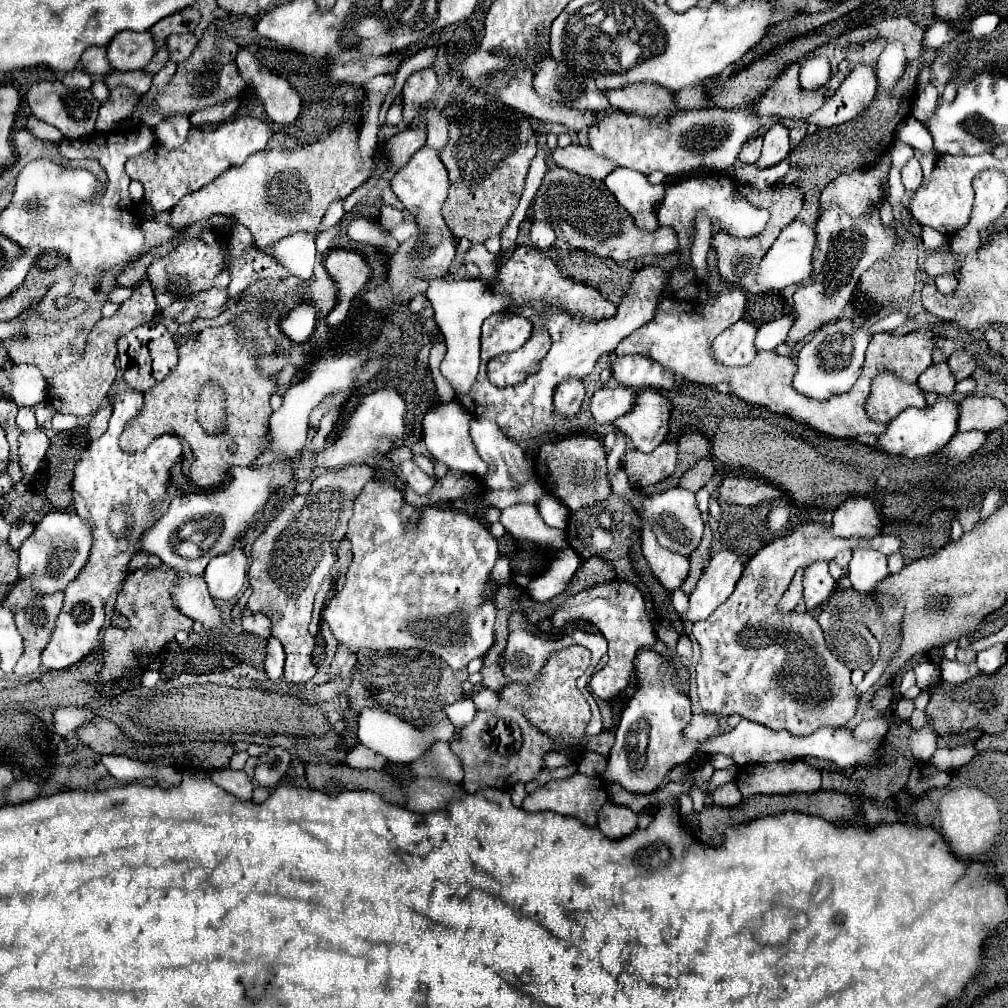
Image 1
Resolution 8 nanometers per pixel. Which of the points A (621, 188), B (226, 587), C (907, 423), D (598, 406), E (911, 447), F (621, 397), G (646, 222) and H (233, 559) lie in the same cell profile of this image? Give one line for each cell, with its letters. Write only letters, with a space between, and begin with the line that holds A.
A
B H
C E
D F
G

